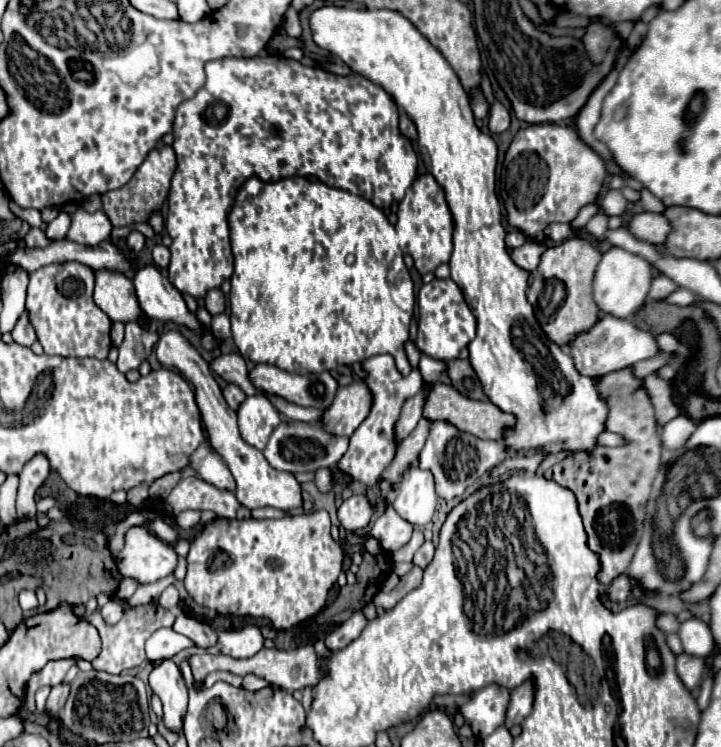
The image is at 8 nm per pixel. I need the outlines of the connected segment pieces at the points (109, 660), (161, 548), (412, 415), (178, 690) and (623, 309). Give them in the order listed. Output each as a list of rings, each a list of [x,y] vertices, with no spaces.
[[[149,603],[149,605],[139,605],[139,607],[131,607],[119,623],[115,625],[105,625],[101,615],[95,611],[93,615],[87,617],[89,623],[93,623],[101,635],[103,641],[103,651],[101,655],[91,663],[95,671],[107,671],[111,675],[119,675],[123,669],[131,669],[131,667],[139,667],[143,663],[145,657],[145,639],[153,635],[153,629],[161,629],[161,627],[171,627],[175,621],[175,615],[167,609],[163,609],[157,603]]]
[[[145,525],[131,527],[125,535],[125,547],[117,555],[117,567],[123,577],[151,583],[175,571],[177,553],[173,545],[151,535]]]
[[[423,387],[417,395],[409,397],[405,403],[403,403],[403,409],[401,409],[401,415],[395,423],[395,439],[397,441],[403,441],[419,423],[421,419],[421,409],[423,409],[423,403],[425,403],[425,397],[427,397],[427,387]]]
[[[165,659],[149,675],[149,685],[153,693],[163,701],[163,719],[169,729],[179,731],[183,727],[185,709],[187,709],[187,687],[181,677],[179,667]]]
[[[613,247],[603,253],[601,263],[597,265],[593,279],[593,299],[603,315],[613,315],[619,319],[631,319],[647,301],[647,293],[651,287],[651,265],[625,249]]]

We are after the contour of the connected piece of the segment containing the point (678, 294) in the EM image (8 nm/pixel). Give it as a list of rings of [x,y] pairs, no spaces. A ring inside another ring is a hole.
[[[677,289],[677,291],[671,293],[665,301],[667,301],[667,303],[673,303],[673,305],[679,305],[679,307],[685,307],[685,305],[691,305],[695,299],[699,299],[699,297],[693,295],[689,289]]]

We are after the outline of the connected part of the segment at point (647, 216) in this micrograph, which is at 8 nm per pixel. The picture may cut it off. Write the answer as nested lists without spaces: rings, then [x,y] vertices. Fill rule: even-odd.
[[[637,213],[631,217],[627,231],[639,241],[661,245],[669,235],[669,221],[661,213]]]

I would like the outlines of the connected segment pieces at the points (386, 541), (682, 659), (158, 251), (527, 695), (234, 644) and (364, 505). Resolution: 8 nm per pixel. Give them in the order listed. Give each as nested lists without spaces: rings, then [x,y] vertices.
[[[389,507],[371,527],[371,535],[383,545],[387,553],[395,553],[401,549],[413,533],[413,525],[409,525],[405,519],[401,519],[393,507]]]
[[[681,653],[677,657],[677,675],[681,679],[681,683],[691,691],[699,685],[701,675],[705,671],[705,661],[699,657],[689,657],[685,653]]]
[[[155,245],[153,249],[153,261],[157,267],[165,269],[169,265],[169,249],[165,245]]]
[[[531,679],[523,681],[519,687],[515,687],[511,691],[511,703],[509,703],[507,721],[505,721],[507,729],[511,729],[513,725],[519,725],[531,713],[533,697],[535,697],[535,687],[533,687]]]
[[[247,625],[239,631],[223,631],[219,633],[221,653],[235,659],[249,659],[263,649],[263,635],[259,627]]]
[[[353,495],[339,507],[339,521],[347,531],[365,529],[371,519],[371,505],[365,495]]]

